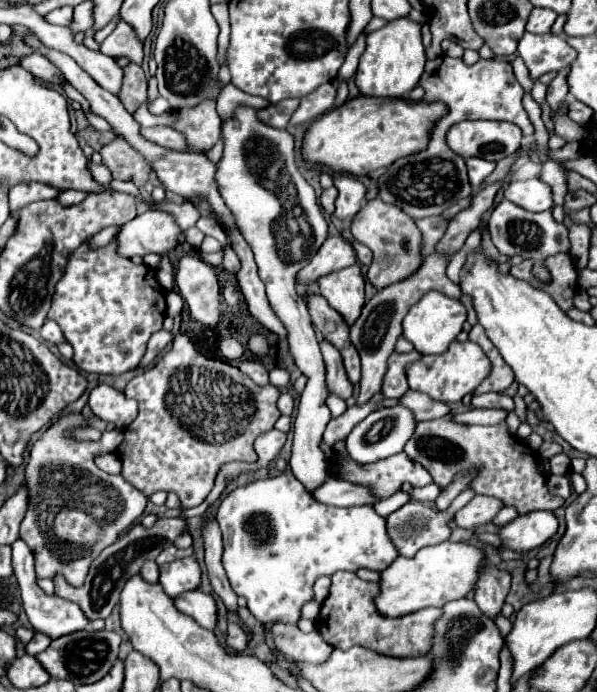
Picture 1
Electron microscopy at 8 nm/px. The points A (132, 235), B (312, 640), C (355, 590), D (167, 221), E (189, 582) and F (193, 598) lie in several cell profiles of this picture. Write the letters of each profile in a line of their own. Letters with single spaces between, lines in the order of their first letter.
A D
B
C
E
F

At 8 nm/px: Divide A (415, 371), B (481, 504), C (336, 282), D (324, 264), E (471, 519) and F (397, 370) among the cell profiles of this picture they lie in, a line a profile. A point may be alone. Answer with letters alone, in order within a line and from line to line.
A
B E
C
D
F

